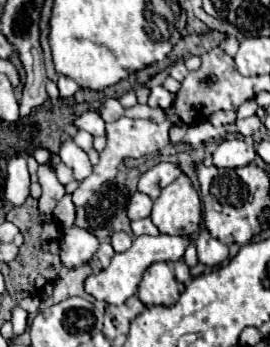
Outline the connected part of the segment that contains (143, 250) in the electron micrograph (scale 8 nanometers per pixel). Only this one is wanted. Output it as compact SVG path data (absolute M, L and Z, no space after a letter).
M159 234L159 236L137 236L133 240L133 246L127 252L115 254L109 268L101 270L85 280L85 290L95 296L97 300L103 300L107 304L123 304L127 298L131 298L137 292L137 286L141 282L143 272L155 264L155 262L177 262L183 260L183 254L187 246L191 244L189 236L169 236L169 234Z

